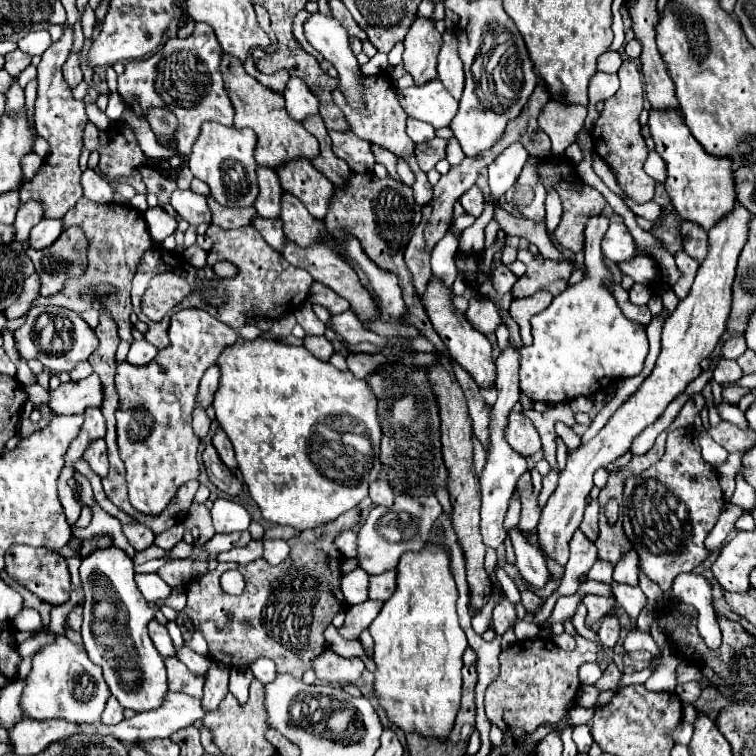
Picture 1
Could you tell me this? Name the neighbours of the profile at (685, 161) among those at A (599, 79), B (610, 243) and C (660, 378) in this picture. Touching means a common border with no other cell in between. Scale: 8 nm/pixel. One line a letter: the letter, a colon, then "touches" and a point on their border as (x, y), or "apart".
A: apart
B: apart
C: touches (724, 218)

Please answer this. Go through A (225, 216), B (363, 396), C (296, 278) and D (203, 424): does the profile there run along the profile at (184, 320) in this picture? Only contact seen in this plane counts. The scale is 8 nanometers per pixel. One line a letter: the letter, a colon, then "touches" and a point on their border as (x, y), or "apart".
A: apart
B: touches (235, 342)
C: touches (206, 313)
D: touches (191, 423)

